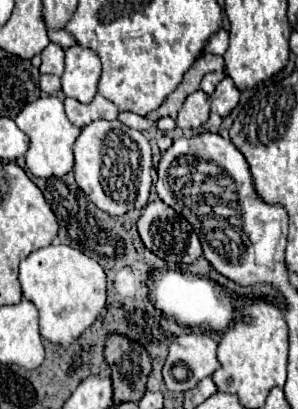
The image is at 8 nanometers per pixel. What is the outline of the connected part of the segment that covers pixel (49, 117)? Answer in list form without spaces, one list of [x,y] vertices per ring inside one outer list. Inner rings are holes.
[[[40,96],[36,102],[22,108],[16,116],[16,126],[30,138],[30,148],[26,152],[26,166],[38,178],[62,178],[74,168],[72,144],[80,136],[80,128],[74,126],[66,114],[64,106],[56,96]]]

